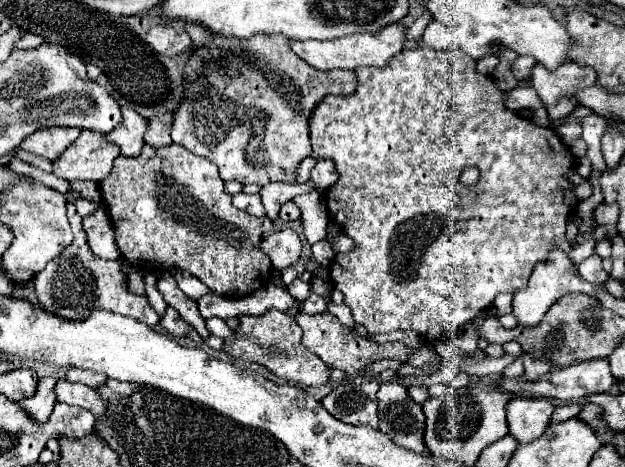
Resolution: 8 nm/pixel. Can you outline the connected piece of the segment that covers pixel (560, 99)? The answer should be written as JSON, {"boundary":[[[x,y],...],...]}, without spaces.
{"boundary":[[[576,62],[562,64],[558,70],[548,72],[542,64],[532,68],[530,84],[542,98],[550,120],[558,120],[574,112],[576,92],[596,84],[596,70],[590,66],[580,66]]]}

